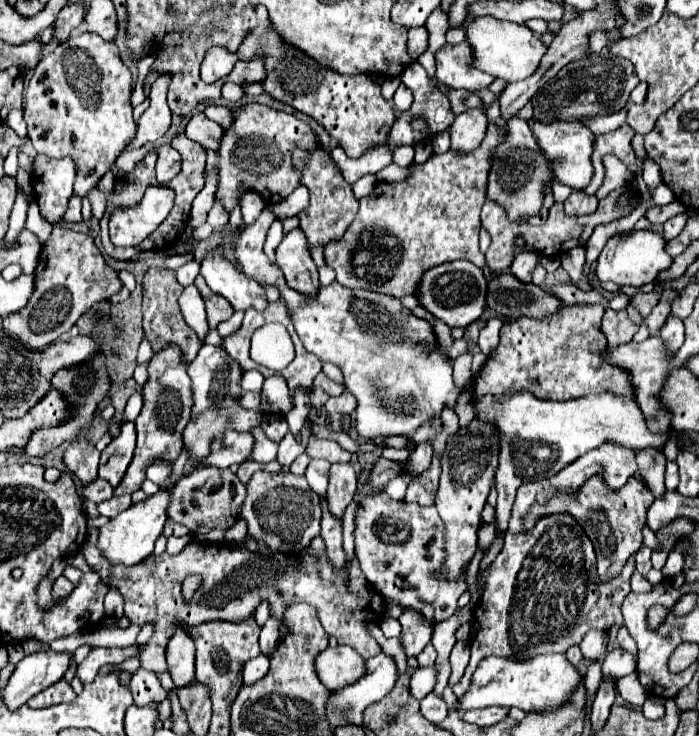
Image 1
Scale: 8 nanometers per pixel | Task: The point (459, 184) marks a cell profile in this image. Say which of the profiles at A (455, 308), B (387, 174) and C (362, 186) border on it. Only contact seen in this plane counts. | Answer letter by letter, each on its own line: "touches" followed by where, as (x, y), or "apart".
A: touches (446, 262)
B: touches (398, 181)
C: touches (369, 193)

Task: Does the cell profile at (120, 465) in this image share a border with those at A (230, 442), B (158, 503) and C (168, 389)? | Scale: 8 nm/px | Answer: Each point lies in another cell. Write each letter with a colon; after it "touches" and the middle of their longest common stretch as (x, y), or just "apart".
A: apart
B: apart
C: touches (133, 454)

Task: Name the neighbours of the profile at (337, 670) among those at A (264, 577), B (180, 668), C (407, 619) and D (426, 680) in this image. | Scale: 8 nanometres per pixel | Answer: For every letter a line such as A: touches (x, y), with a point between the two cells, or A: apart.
A: touches (354, 649)
B: apart
C: apart
D: apart

